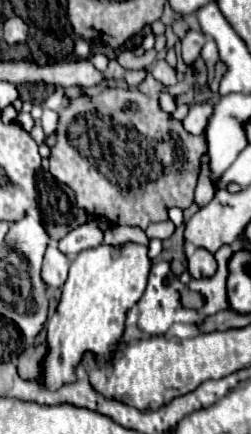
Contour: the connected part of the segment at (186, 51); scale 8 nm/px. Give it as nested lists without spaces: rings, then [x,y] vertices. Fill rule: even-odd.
[[[188,31],[182,37],[182,57],[184,57],[184,63],[186,65],[192,65],[194,63],[194,59],[202,51],[204,41],[206,41],[206,35],[202,31]]]

